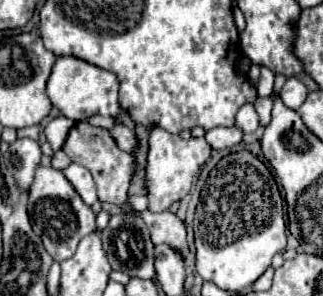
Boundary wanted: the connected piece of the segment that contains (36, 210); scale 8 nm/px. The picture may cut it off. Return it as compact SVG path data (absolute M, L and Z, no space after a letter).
M37 167L33 187L29 187L27 211L33 231L43 239L47 253L57 263L69 259L75 253L79 241L95 231L95 213L81 201L65 175L53 167Z

